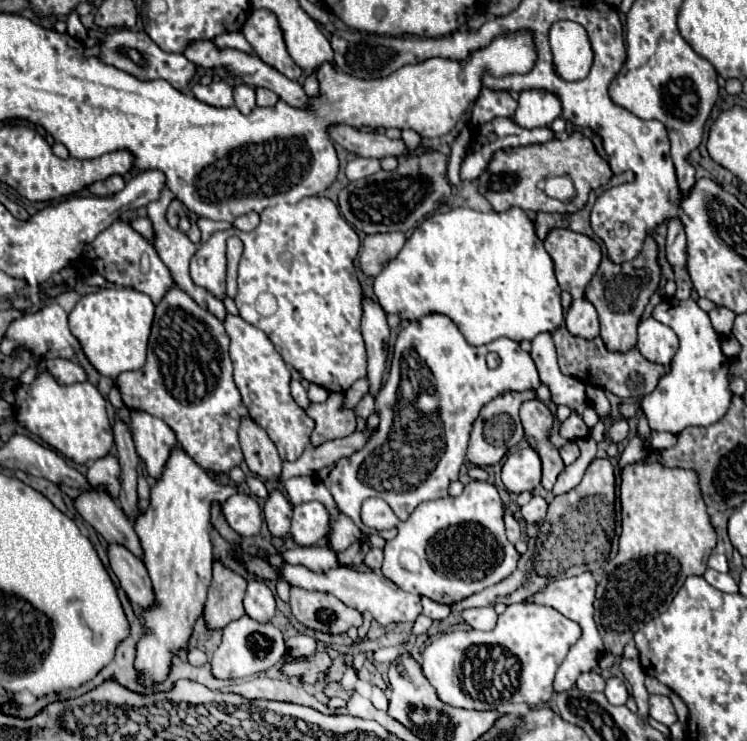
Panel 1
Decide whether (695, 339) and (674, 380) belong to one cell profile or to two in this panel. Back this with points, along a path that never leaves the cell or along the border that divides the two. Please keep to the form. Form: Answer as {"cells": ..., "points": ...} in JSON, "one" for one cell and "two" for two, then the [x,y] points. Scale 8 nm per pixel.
{"cells":"one","points":[[685,361]]}

